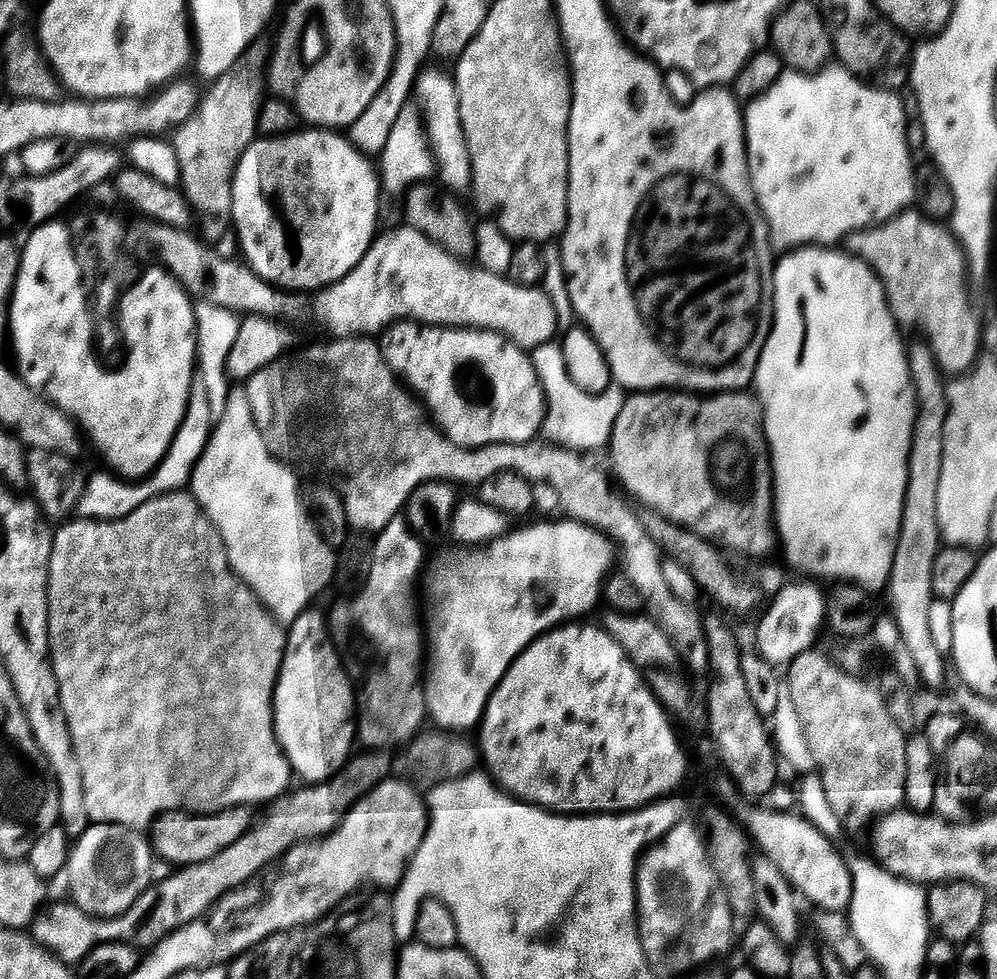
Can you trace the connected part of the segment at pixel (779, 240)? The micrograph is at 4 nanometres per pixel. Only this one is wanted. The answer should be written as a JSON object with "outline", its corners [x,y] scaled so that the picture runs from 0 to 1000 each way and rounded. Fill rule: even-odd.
{"outline":[[[831,67],[822,74],[787,73],[763,98],[749,107],[746,114],[746,138],[750,144],[750,177],[754,179],[754,197],[758,200],[758,209],[770,228],[770,241],[779,258],[789,259],[799,253],[815,251],[839,251],[850,246],[856,237],[870,233],[880,233],[890,225],[896,225],[904,217],[910,217],[921,204],[921,184],[915,173],[915,155],[911,152],[911,118],[907,115],[907,106],[898,93],[878,89],[858,78],[846,67]]]}

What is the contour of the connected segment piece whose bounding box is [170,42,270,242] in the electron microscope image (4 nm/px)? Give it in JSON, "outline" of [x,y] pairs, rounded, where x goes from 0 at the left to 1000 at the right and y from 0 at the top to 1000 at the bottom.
{"outline":[[[258,43],[245,53],[245,58],[220,82],[212,87],[210,94],[204,95],[200,111],[196,118],[189,122],[176,132],[171,146],[177,153],[177,161],[181,171],[180,191],[184,200],[189,204],[196,224],[201,229],[200,240],[206,246],[216,247],[230,240],[231,222],[233,220],[233,183],[237,181],[237,169],[240,168],[243,157],[259,139],[259,121],[261,107],[267,101],[265,95],[265,68],[271,61],[271,53],[264,49],[264,44]]]}

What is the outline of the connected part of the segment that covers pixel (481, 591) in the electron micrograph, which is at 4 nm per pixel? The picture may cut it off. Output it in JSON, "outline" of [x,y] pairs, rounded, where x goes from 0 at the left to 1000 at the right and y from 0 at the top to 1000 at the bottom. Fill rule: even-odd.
{"outline":[[[569,529],[559,530],[557,533],[542,533],[546,535],[534,535],[531,539],[522,539],[519,541],[511,542],[509,547],[505,547],[504,550],[499,550],[493,556],[486,556],[480,560],[470,560],[468,558],[458,559],[456,562],[458,564],[445,564],[441,569],[438,570],[437,573],[430,575],[427,580],[427,587],[423,592],[423,605],[429,608],[429,637],[427,633],[427,710],[429,713],[429,731],[432,734],[437,734],[436,743],[441,746],[465,746],[461,744],[473,744],[476,745],[480,736],[485,733],[485,720],[491,717],[491,713],[493,712],[493,705],[498,703],[502,700],[503,689],[510,684],[510,679],[514,677],[515,674],[518,673],[519,670],[523,670],[526,667],[527,662],[533,660],[534,655],[542,653],[543,649],[549,645],[551,645],[552,639],[562,639],[567,636],[568,631],[586,631],[586,629],[590,625],[590,621],[594,621],[598,617],[600,617],[600,607],[605,606],[606,599],[608,596],[608,589],[615,583],[614,580],[614,564],[616,568],[616,558],[614,554],[610,551],[610,549],[603,545],[601,541],[598,539],[593,539],[590,535],[582,535],[578,531],[571,531]]]}

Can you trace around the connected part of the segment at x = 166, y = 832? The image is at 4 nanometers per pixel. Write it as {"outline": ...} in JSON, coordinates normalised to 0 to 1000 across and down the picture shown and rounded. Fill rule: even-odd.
{"outline":[[[246,823],[243,825],[228,825],[218,829],[216,834],[199,834],[192,829],[165,829],[156,836],[156,841],[150,846],[150,861],[152,869],[173,885],[188,885],[207,880],[215,876],[215,872],[223,872],[227,864],[233,864],[247,852],[255,841],[254,826]]]}

